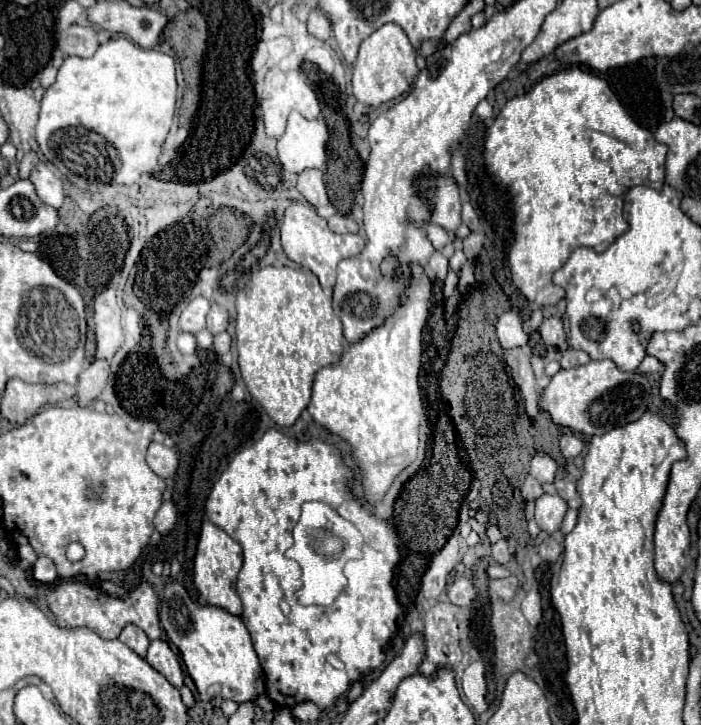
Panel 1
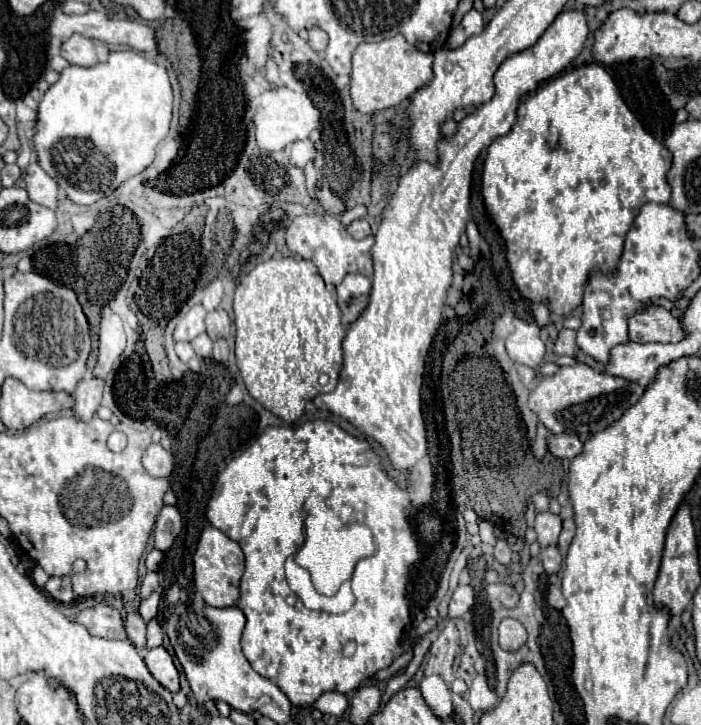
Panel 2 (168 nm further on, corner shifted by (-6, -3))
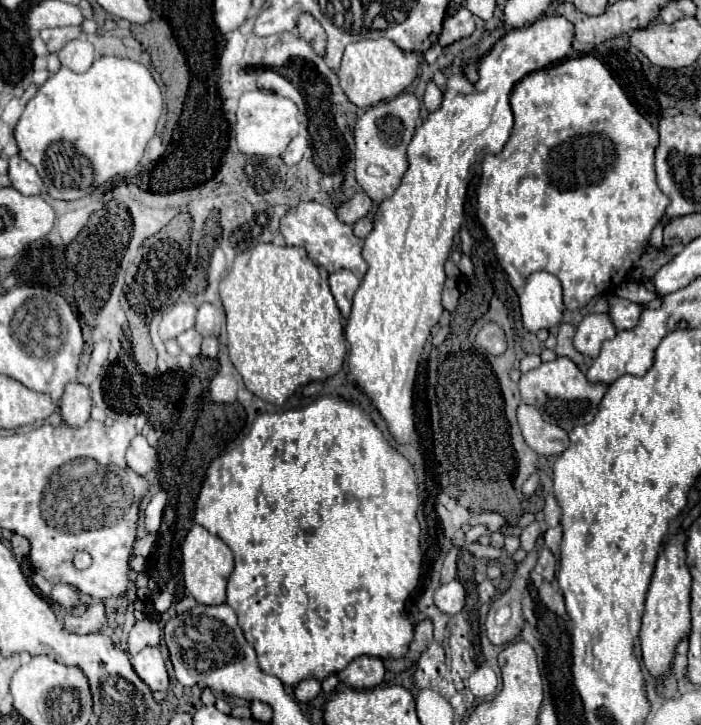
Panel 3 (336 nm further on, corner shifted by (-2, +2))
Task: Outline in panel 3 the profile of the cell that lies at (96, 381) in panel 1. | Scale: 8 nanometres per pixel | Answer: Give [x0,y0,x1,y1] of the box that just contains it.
[59,383,91,427]

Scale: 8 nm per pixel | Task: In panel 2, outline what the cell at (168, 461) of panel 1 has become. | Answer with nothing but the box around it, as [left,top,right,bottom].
[143,444,175,478]

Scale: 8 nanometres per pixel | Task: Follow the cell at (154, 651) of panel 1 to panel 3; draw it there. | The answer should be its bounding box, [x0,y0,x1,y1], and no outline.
[131,647,169,691]

